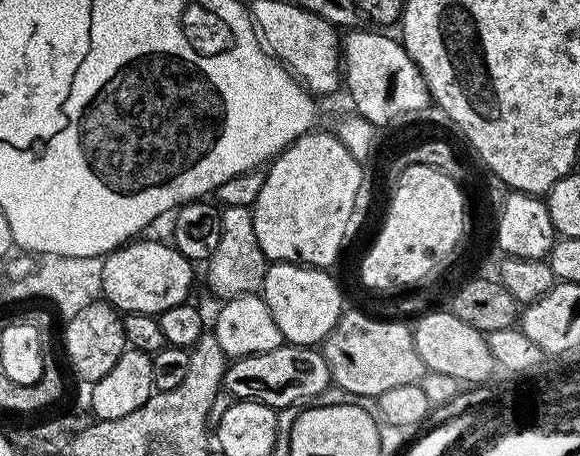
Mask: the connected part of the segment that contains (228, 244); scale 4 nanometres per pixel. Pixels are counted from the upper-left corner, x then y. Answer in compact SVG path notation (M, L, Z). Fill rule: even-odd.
M246 205L223 206L220 214L222 239L218 239L218 251L208 258L208 287L221 302L242 295L259 294L264 287L266 271L270 264L268 256L258 247L258 235L254 235L252 210Z

